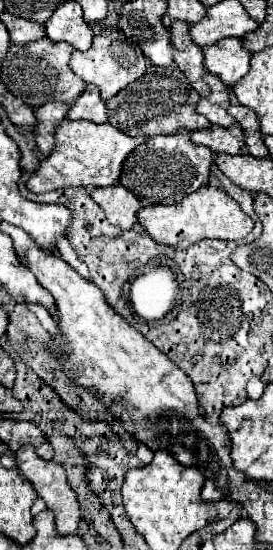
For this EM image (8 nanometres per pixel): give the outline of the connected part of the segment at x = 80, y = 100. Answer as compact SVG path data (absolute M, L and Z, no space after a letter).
M88 84L86 90L76 98L76 102L68 110L70 120L90 120L94 124L106 122L106 106L100 100L96 86Z

